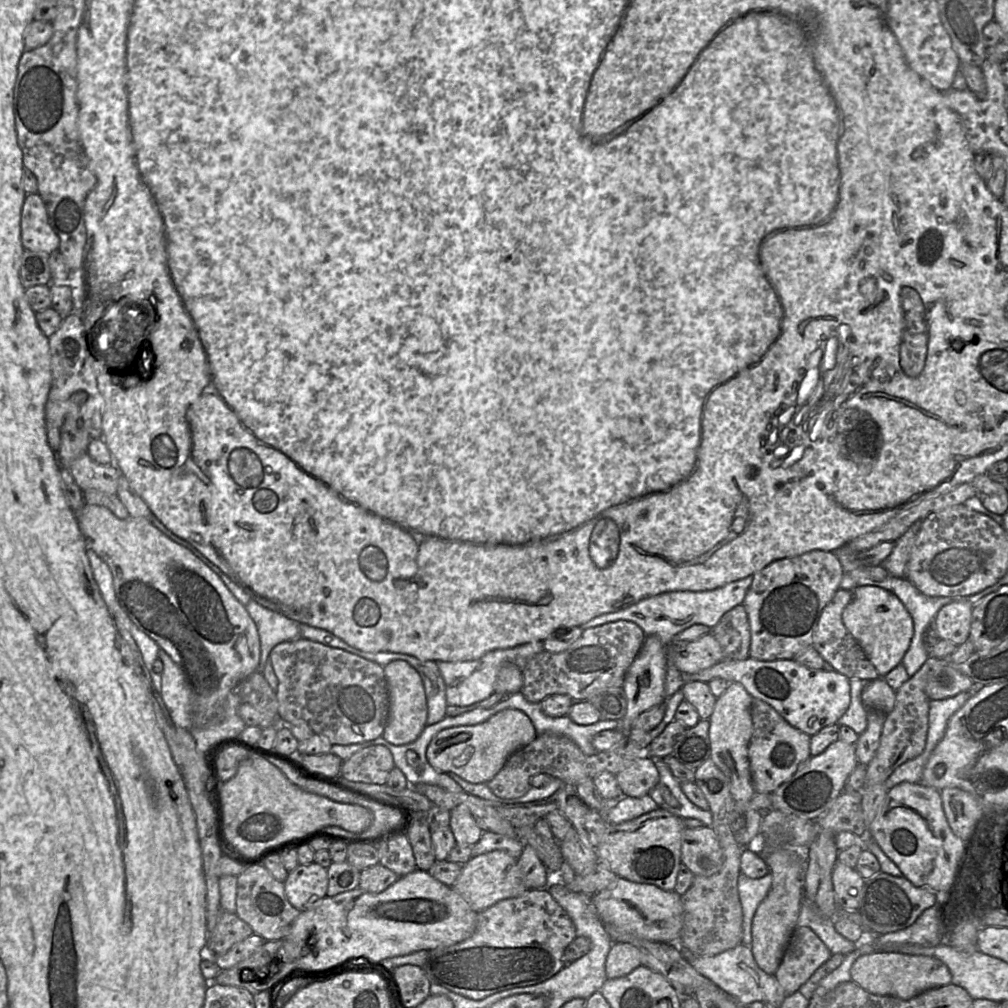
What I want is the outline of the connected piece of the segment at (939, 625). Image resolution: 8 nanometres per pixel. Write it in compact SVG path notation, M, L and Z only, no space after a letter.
M953 597L954 600L944 605L936 614L933 625L940 639L949 640L956 645L964 643L969 638L972 607L967 597Z

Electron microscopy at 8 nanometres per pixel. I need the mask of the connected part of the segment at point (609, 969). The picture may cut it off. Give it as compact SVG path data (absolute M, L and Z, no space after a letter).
M613 943L606 959L606 977L624 977L641 965L642 953L637 947L628 943Z

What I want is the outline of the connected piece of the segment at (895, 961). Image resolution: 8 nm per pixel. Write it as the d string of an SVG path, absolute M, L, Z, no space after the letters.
M876 951L860 956L850 969L851 980L869 993L909 1000L929 989L951 984L948 967L939 959L923 955Z

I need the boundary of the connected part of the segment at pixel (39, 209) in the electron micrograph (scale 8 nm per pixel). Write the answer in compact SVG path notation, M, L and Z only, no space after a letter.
M38 193L26 195L20 224L24 249L48 254L58 250L59 238L50 226L45 203Z

